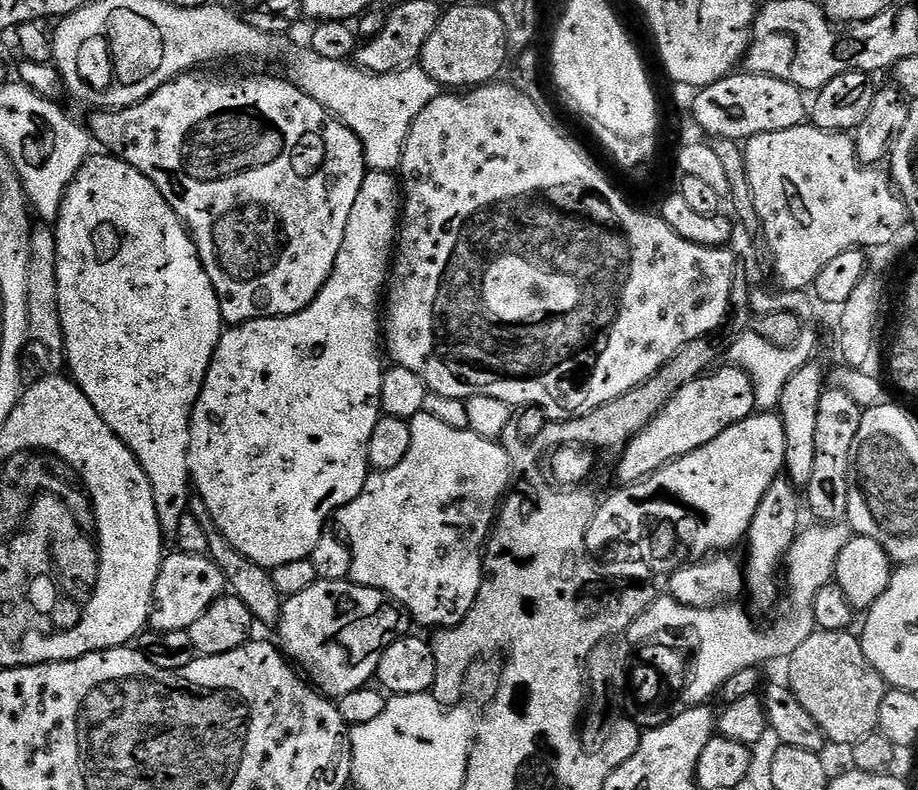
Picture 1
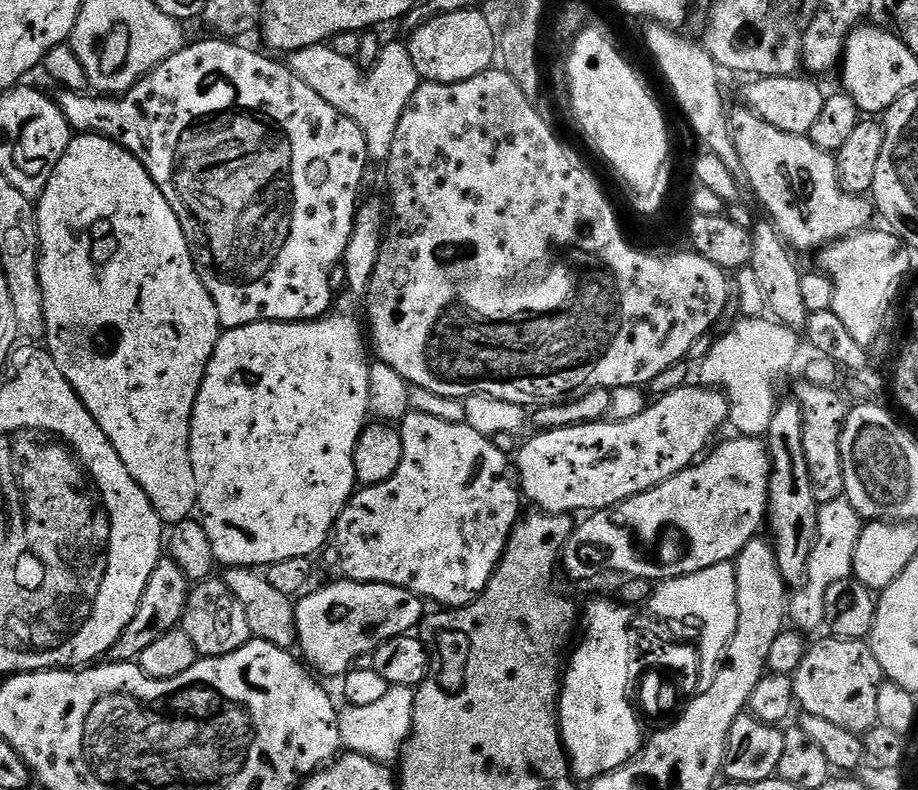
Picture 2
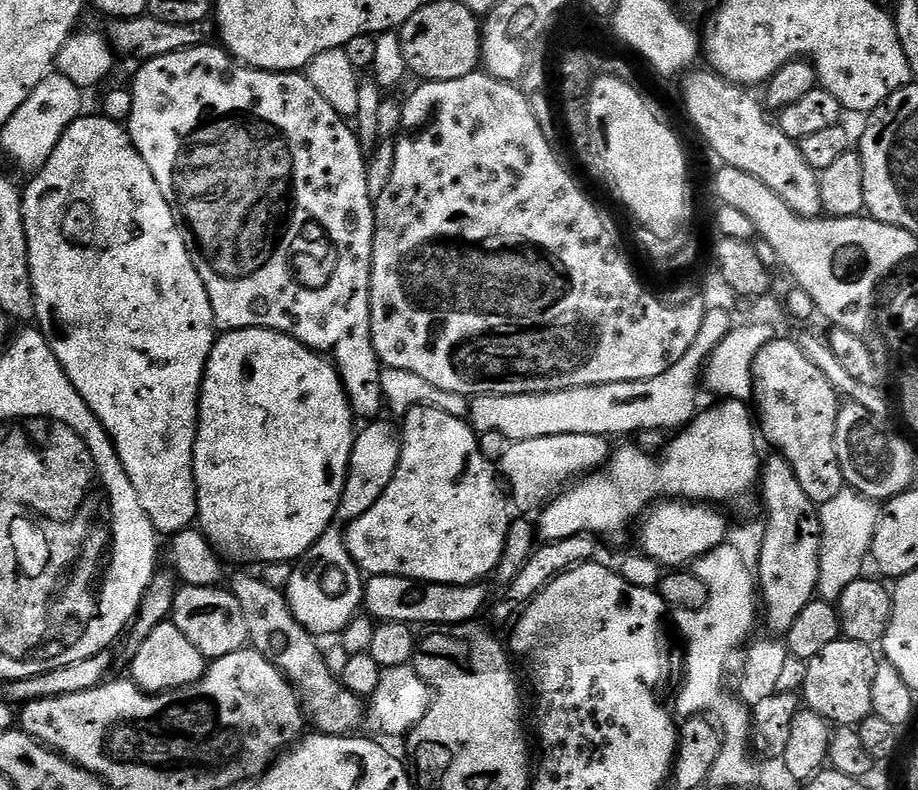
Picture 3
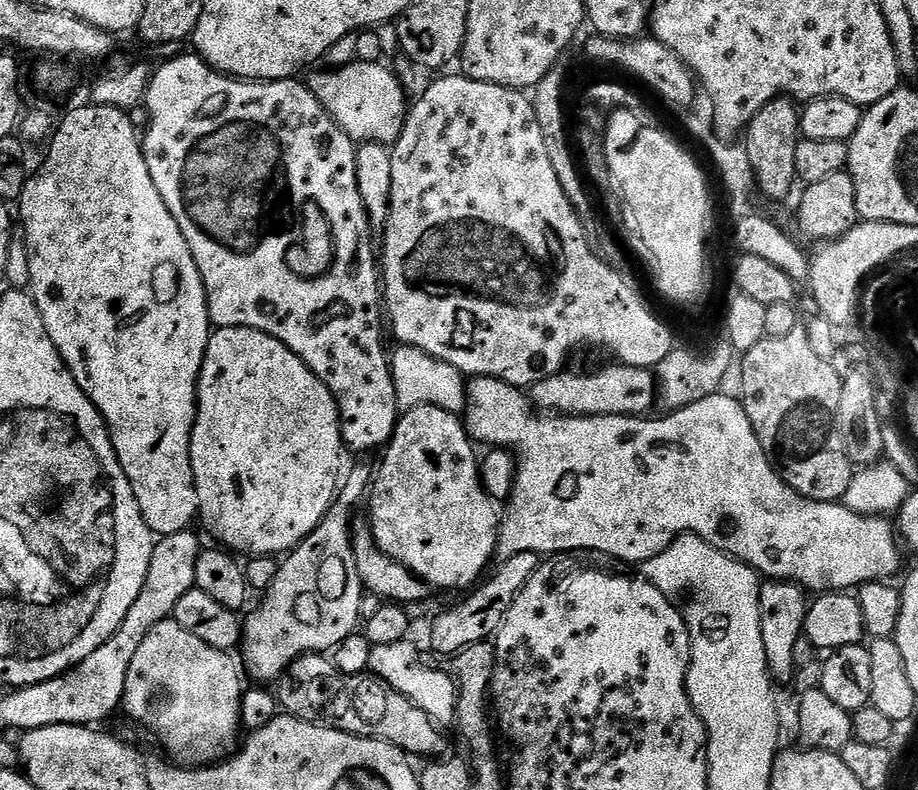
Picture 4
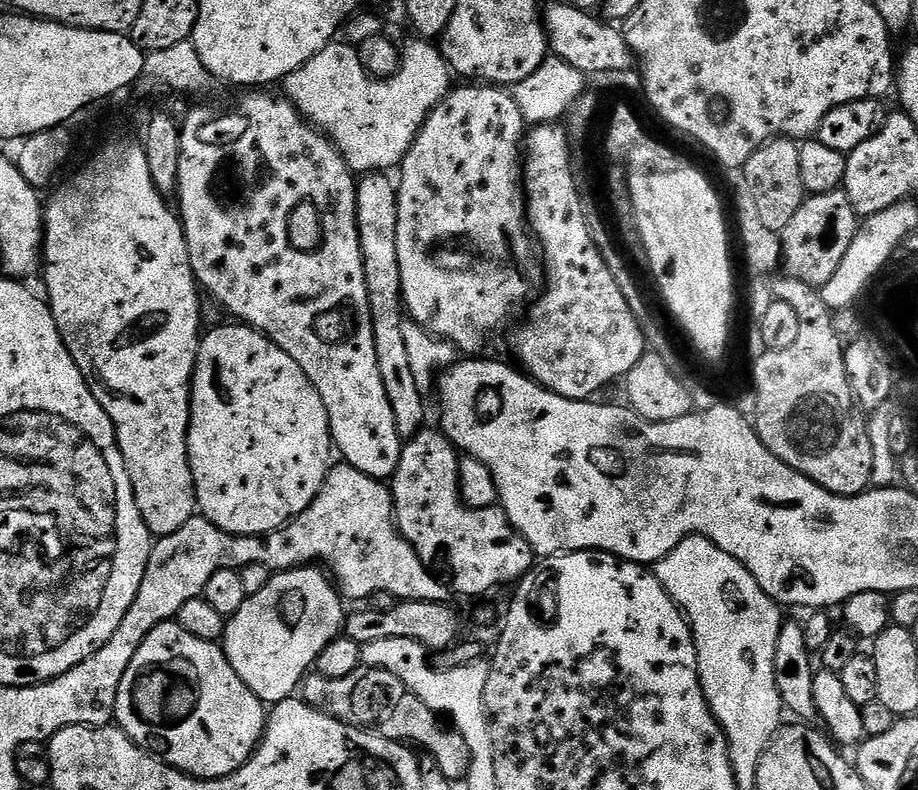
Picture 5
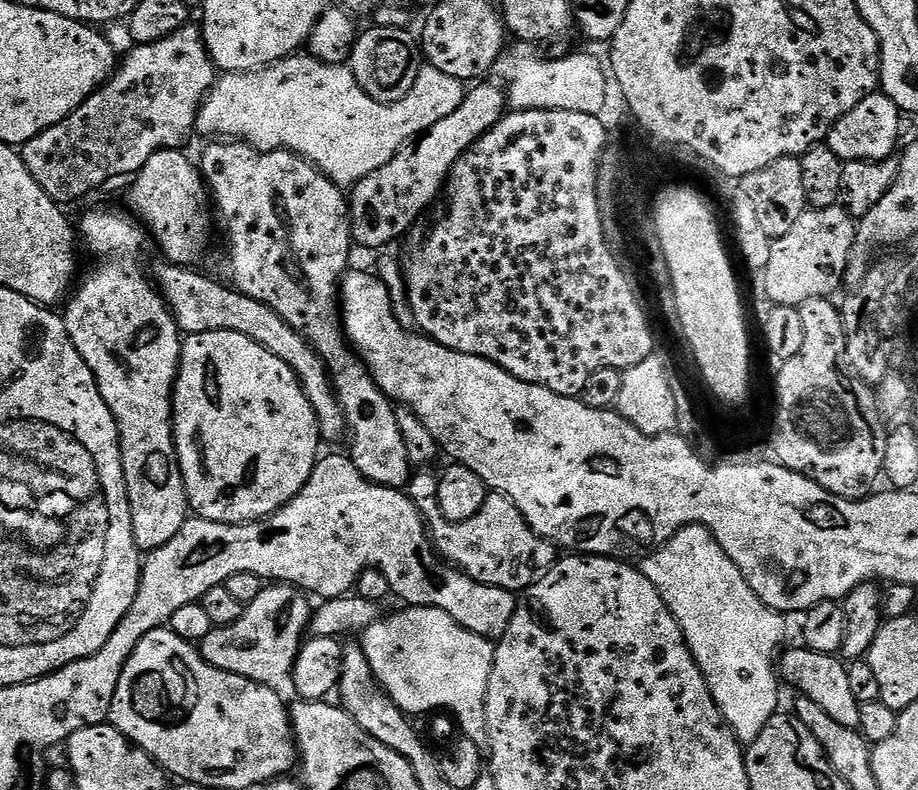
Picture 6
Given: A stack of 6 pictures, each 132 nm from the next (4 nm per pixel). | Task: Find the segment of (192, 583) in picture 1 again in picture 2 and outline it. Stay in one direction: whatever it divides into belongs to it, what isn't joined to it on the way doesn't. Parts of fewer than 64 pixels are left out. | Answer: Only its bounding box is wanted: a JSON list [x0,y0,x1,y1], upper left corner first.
[111,558,190,662]

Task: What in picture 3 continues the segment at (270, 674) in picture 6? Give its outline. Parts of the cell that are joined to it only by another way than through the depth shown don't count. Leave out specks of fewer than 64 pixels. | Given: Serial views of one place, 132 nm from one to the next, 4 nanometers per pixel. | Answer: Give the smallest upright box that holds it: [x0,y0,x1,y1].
[284,419,402,638]

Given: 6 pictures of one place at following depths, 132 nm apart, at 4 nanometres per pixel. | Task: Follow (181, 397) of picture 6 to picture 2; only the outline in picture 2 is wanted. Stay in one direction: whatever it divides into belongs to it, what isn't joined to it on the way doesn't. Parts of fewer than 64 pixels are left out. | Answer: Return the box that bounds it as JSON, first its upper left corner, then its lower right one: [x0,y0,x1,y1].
[188,311,370,570]

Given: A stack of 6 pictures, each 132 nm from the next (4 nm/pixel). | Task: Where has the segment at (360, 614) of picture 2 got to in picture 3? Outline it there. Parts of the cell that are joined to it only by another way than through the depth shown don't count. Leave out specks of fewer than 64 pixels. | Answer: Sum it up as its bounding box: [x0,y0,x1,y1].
[363,576,488,626]

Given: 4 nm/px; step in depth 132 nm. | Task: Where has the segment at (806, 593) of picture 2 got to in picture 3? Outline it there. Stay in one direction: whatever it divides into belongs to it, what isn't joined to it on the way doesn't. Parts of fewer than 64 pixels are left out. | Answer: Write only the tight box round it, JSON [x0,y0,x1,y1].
[819,486,880,603]

